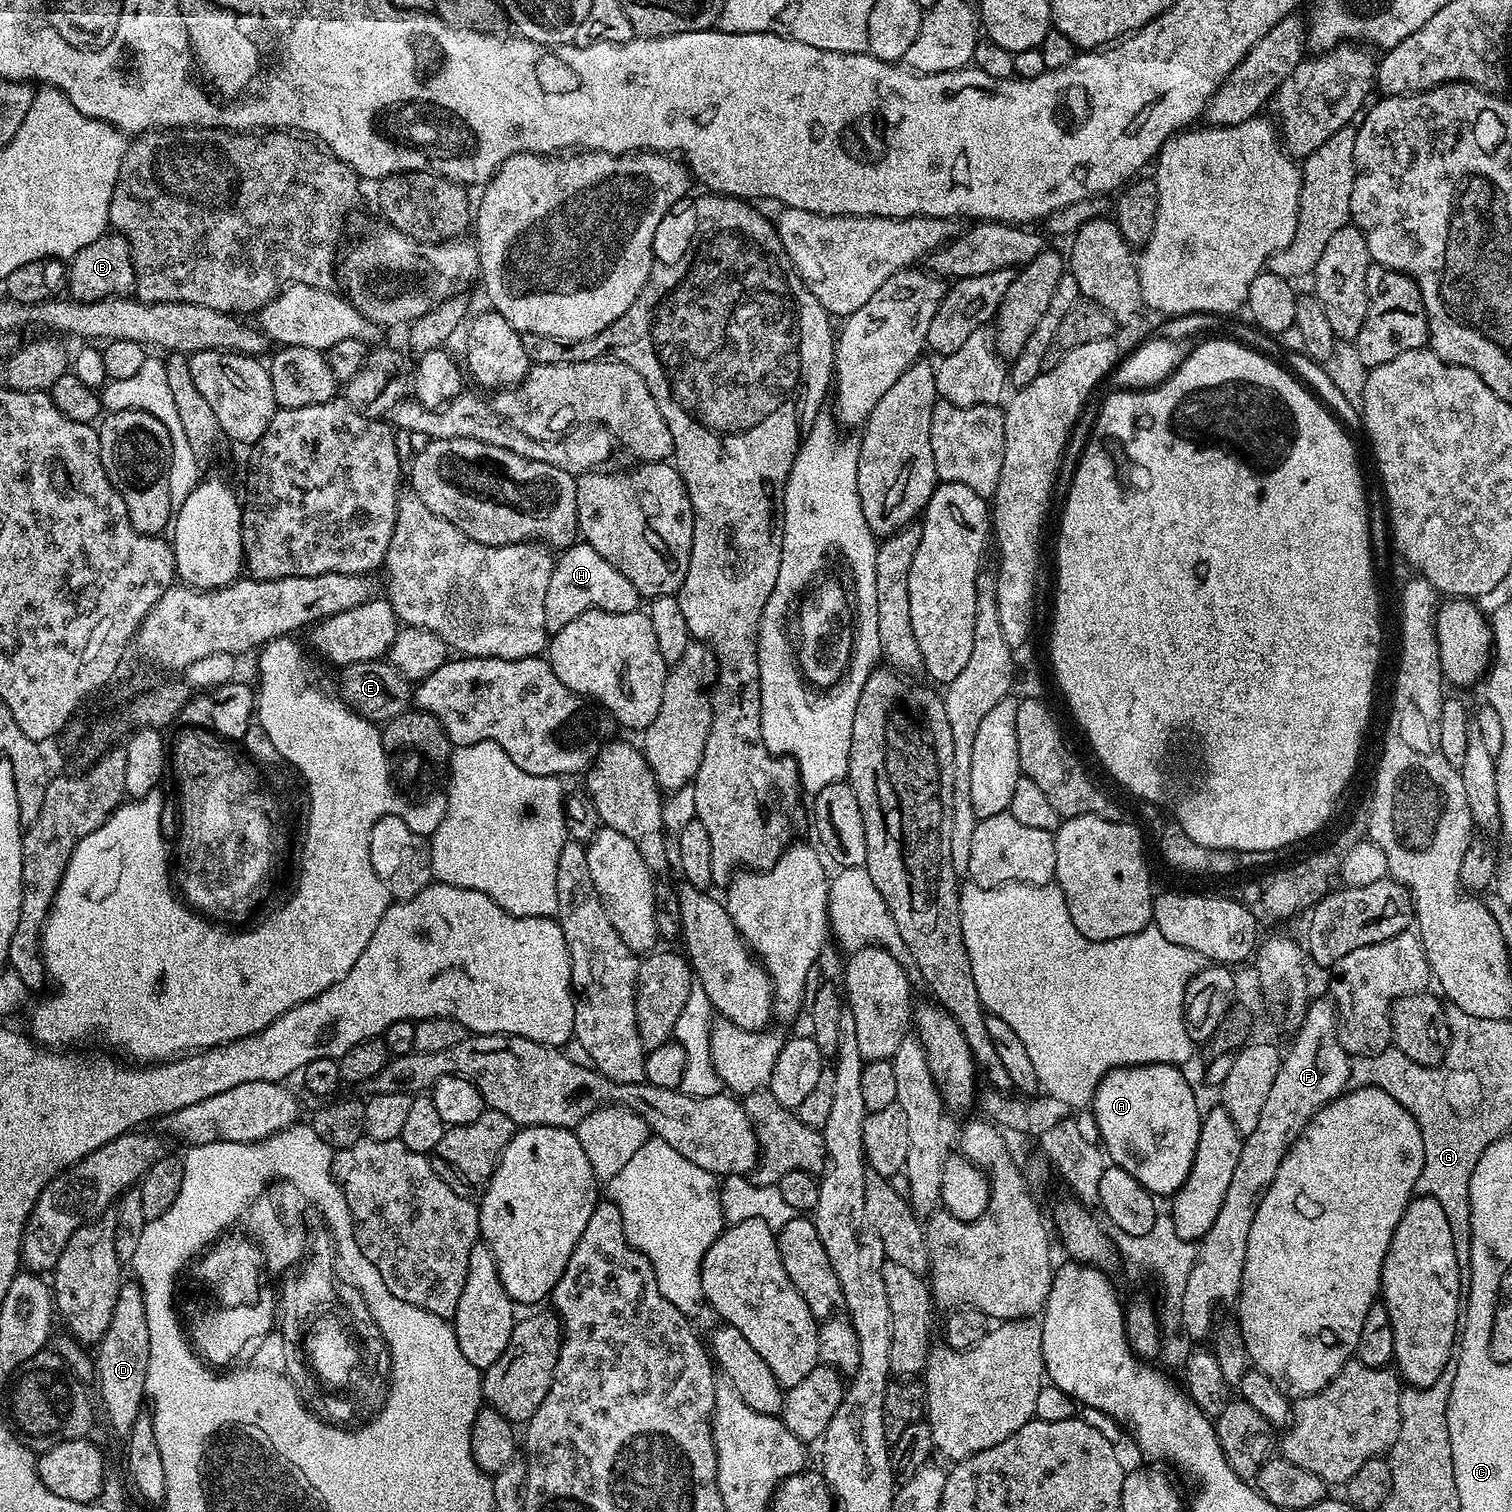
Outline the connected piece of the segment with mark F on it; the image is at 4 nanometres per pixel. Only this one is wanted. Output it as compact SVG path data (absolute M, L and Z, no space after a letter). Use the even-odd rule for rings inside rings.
M1313 999L1308 1005L1308 1012L1304 1015L1304 1021L1295 1029L1292 1040L1292 1049L1283 1053L1278 1070L1278 1078L1274 1078L1274 1086L1270 1086L1270 1094L1262 1106L1262 1115L1258 1118L1258 1126L1248 1136L1243 1137L1242 1150L1236 1154L1234 1166L1234 1178L1222 1189L1220 1209L1214 1218L1214 1226L1204 1234L1204 1239L1199 1241L1197 1258L1193 1264L1193 1272L1189 1276L1186 1285L1185 1297L1182 1299L1181 1322L1183 1335L1188 1335L1192 1340L1204 1340L1213 1335L1214 1321L1212 1315L1219 1304L1227 1300L1235 1301L1240 1295L1240 1279L1246 1262L1246 1250L1252 1238L1254 1226L1254 1214L1270 1186L1274 1182L1274 1174L1278 1174L1278 1166L1282 1166L1282 1158L1292 1148L1297 1138L1304 1133L1304 1127L1312 1121L1312 1115L1322 1105L1343 1096L1350 1084L1352 1074L1352 1060L1348 1052L1342 1046L1336 1029L1336 1010L1331 999Z

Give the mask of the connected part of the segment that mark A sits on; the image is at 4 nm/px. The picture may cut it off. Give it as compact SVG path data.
M1133 1064L1131 1068L1115 1068L1107 1072L1096 1088L1090 1111L1097 1120L1099 1143L1107 1159L1115 1167L1126 1170L1142 1186L1157 1198L1175 1197L1188 1183L1188 1175L1194 1166L1194 1154L1198 1150L1198 1138L1202 1127L1202 1108L1196 1105L1196 1096L1175 1064Z

